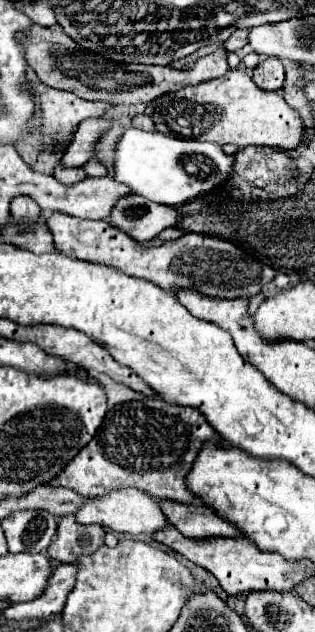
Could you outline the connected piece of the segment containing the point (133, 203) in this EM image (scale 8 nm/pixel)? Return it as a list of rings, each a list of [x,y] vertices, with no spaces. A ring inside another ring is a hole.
[[[127,194],[119,198],[107,220],[131,238],[139,242],[149,242],[161,230],[175,226],[179,214],[171,206],[151,202],[137,194]]]

